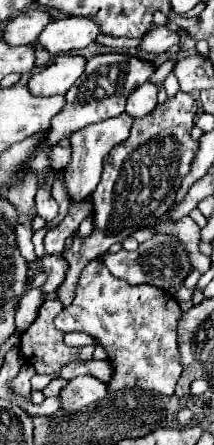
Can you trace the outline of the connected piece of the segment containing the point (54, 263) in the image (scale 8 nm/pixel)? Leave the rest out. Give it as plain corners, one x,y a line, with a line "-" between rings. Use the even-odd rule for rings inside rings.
45,255
43,259
35,259
33,263
29,263
29,271
27,277
33,279
39,271
43,271
47,275
47,281
39,287
43,293
55,293
57,287
63,283
65,279
65,271
67,271
67,261
61,255

